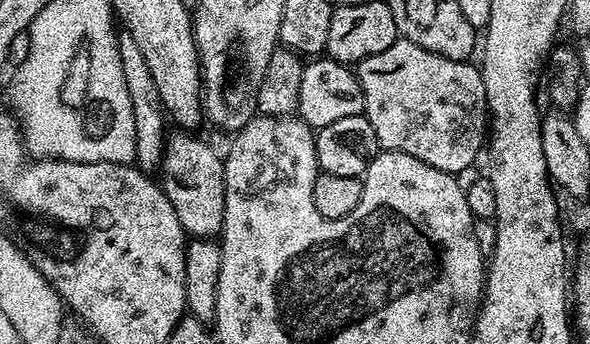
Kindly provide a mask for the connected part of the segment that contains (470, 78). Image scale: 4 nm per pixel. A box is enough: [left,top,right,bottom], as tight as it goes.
[355,38,490,176]

